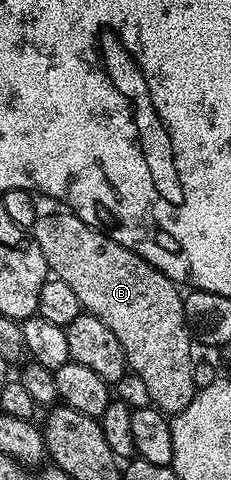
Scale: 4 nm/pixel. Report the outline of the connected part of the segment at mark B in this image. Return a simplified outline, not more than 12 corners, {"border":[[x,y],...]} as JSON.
{"border":[[68,210],[31,238],[166,414],[193,400],[183,292]]}

